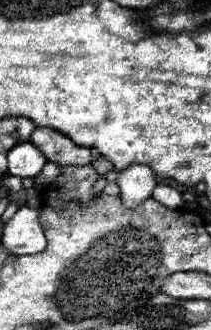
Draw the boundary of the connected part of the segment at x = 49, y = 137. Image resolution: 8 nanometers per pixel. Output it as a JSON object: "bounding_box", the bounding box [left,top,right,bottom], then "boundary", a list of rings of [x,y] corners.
{"bounding_box":[31,127,91,165],"boundary":[[[37,127],[31,135],[31,143],[57,165],[89,165],[91,151],[87,147],[75,145],[67,135],[51,127]]]}

